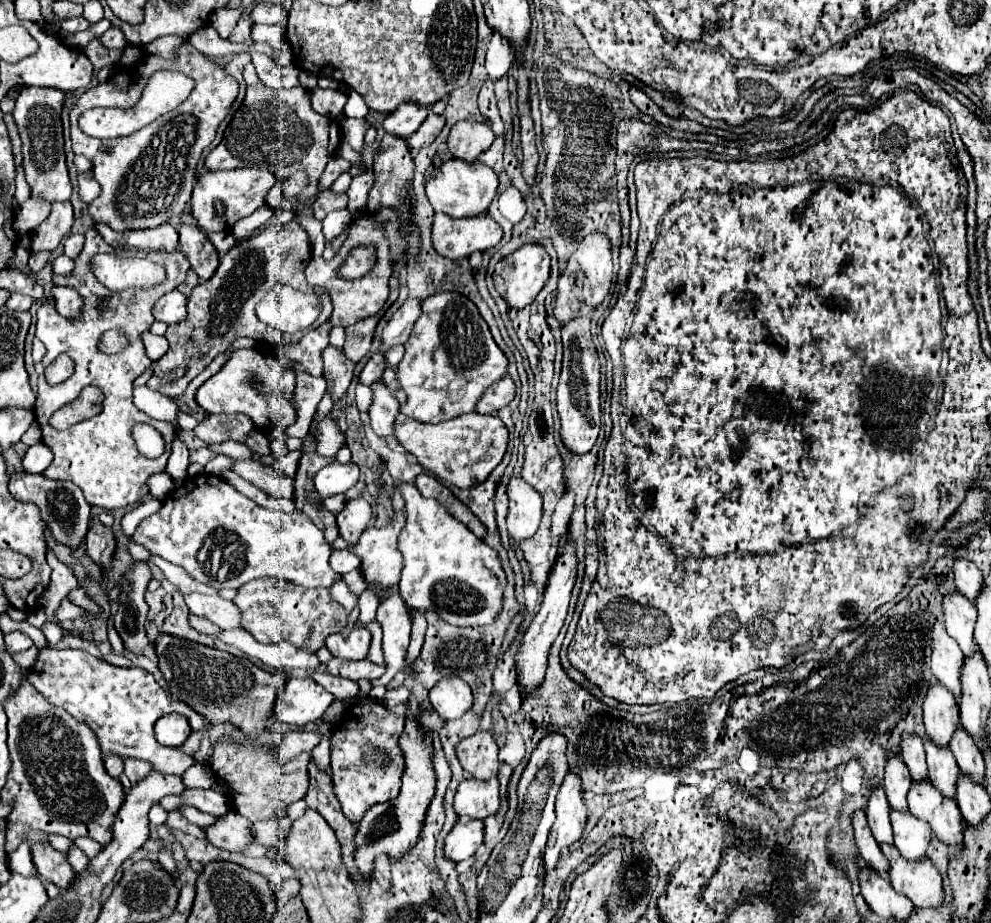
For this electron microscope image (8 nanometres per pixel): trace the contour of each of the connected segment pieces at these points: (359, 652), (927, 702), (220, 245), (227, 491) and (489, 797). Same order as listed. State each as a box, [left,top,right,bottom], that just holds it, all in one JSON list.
[[326,628,370,660],[924,684,960,748],[208,232,236,254],[132,474,338,590],[454,778,500,820]]

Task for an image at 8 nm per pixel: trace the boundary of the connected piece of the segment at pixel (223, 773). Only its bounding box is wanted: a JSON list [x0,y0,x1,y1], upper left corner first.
[212,740,310,822]

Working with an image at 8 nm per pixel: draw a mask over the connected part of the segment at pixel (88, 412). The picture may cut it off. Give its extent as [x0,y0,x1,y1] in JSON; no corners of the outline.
[49,388,102,430]

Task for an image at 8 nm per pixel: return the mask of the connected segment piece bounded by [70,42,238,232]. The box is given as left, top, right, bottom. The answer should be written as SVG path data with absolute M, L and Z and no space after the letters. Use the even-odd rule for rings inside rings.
M184 42L176 48L176 58L168 60L162 56L146 54L138 64L138 70L128 86L118 86L112 94L92 94L84 92L70 110L70 136L74 154L82 154L92 162L94 178L100 184L100 196L88 206L88 212L95 222L106 222L114 230L138 230L154 228L162 222L184 212L190 202L194 188L196 162L202 156L202 150L214 140L214 134L220 122L226 118L232 102L238 96L238 80L220 68L214 60L198 52L190 42ZM156 70L178 70L194 78L196 86L192 94L170 114L154 120L142 130L114 140L90 138L78 130L78 116L96 106L116 106L130 108L144 88L150 74Z

